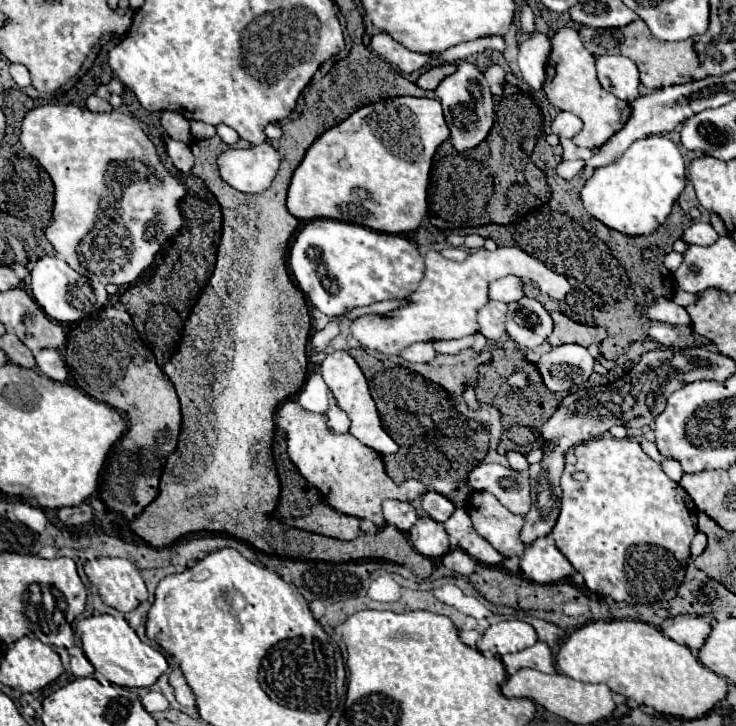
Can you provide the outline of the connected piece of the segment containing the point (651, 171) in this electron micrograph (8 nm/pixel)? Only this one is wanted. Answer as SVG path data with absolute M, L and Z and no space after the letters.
M648 136L648 138L632 142L632 146L624 152L624 156L616 164L610 164L606 168L598 168L586 180L586 184L580 192L580 198L584 202L584 208L596 220L606 224L608 228L622 232L622 234L628 234L628 236L652 234L670 216L674 202L684 192L684 186L686 186L684 170L686 170L686 166L684 166L682 154L672 140L668 140L666 136Z

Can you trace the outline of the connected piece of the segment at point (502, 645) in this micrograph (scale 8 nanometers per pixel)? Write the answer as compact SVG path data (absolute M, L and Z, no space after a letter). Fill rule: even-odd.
M510 620L510 622L492 624L476 642L476 648L484 656L502 656L508 652L520 652L536 642L538 642L536 630L530 624L520 620Z

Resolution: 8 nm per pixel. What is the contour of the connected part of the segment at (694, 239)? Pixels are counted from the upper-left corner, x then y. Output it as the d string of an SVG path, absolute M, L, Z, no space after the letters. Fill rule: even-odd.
M694 222L686 232L684 232L684 242L686 244L698 244L698 246L710 246L714 244L720 236L712 228L710 222Z

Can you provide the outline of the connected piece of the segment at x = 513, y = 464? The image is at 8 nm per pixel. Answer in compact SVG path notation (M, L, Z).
M506 452L506 458L512 470L528 470L528 462L520 452Z

